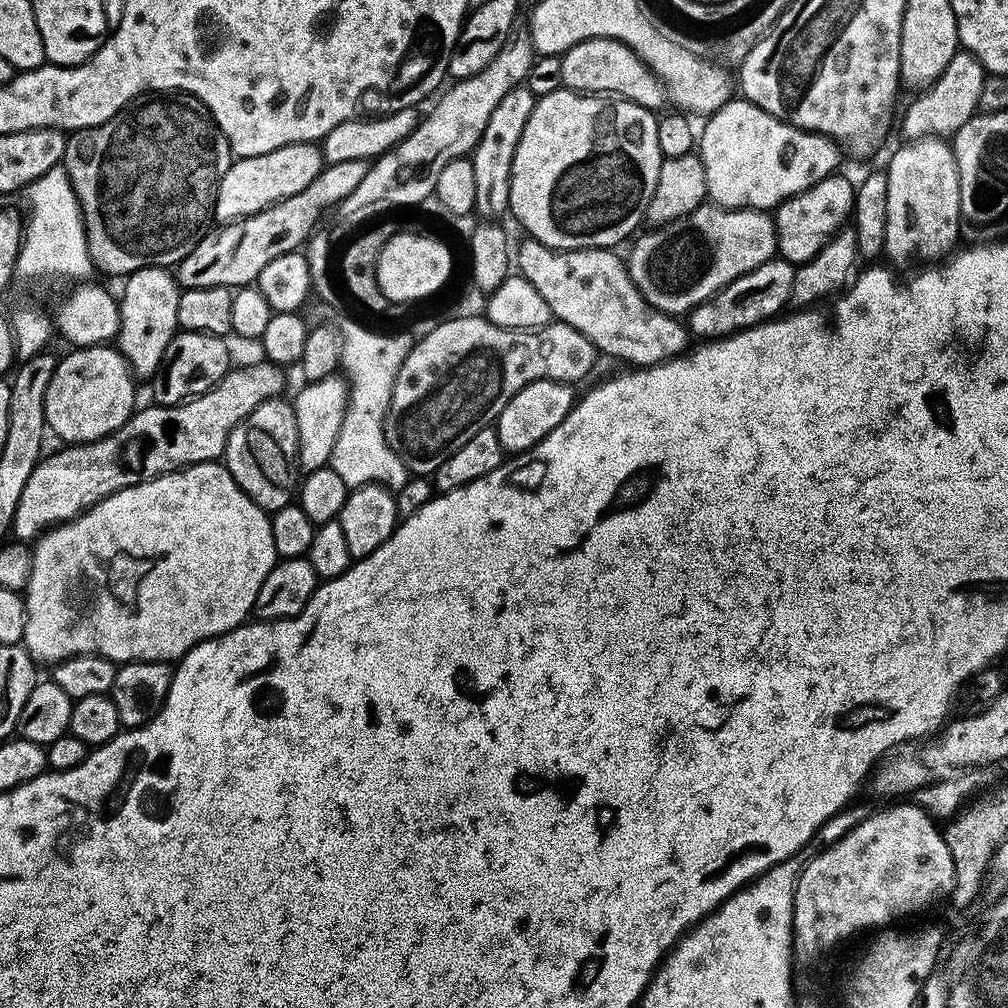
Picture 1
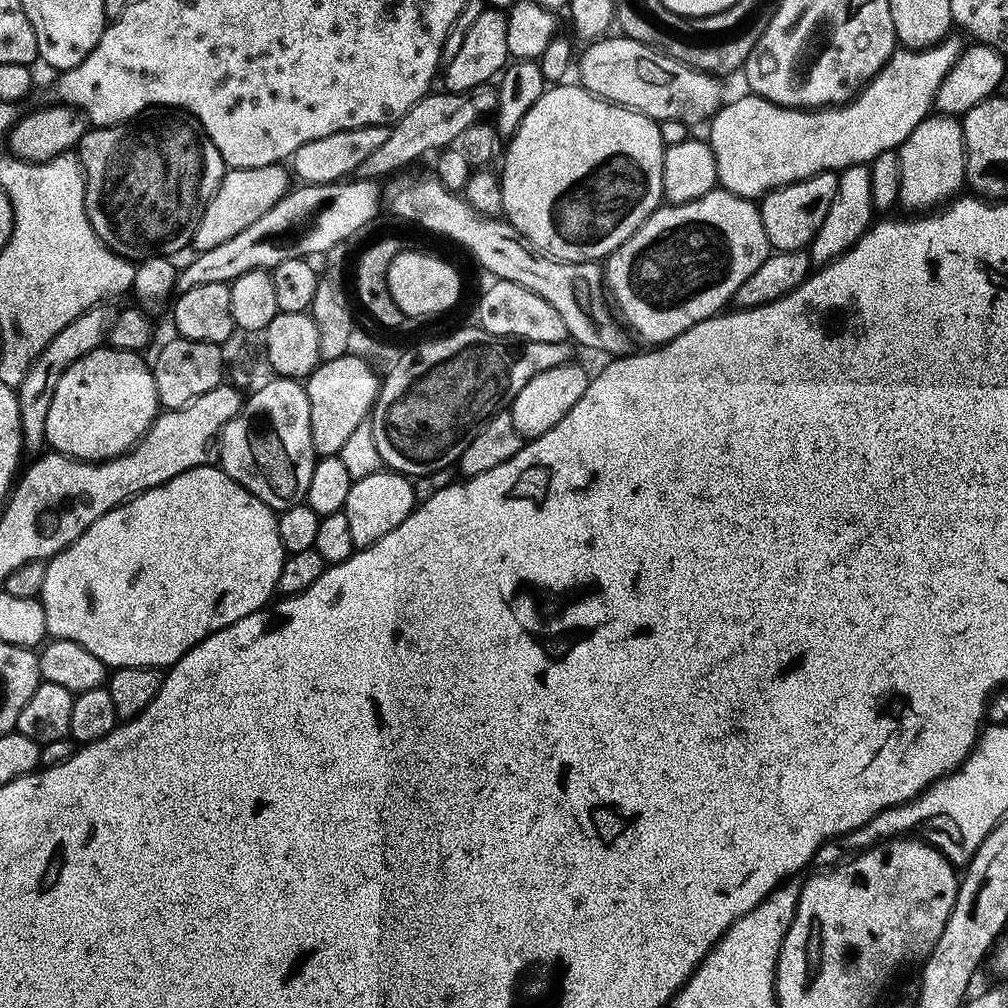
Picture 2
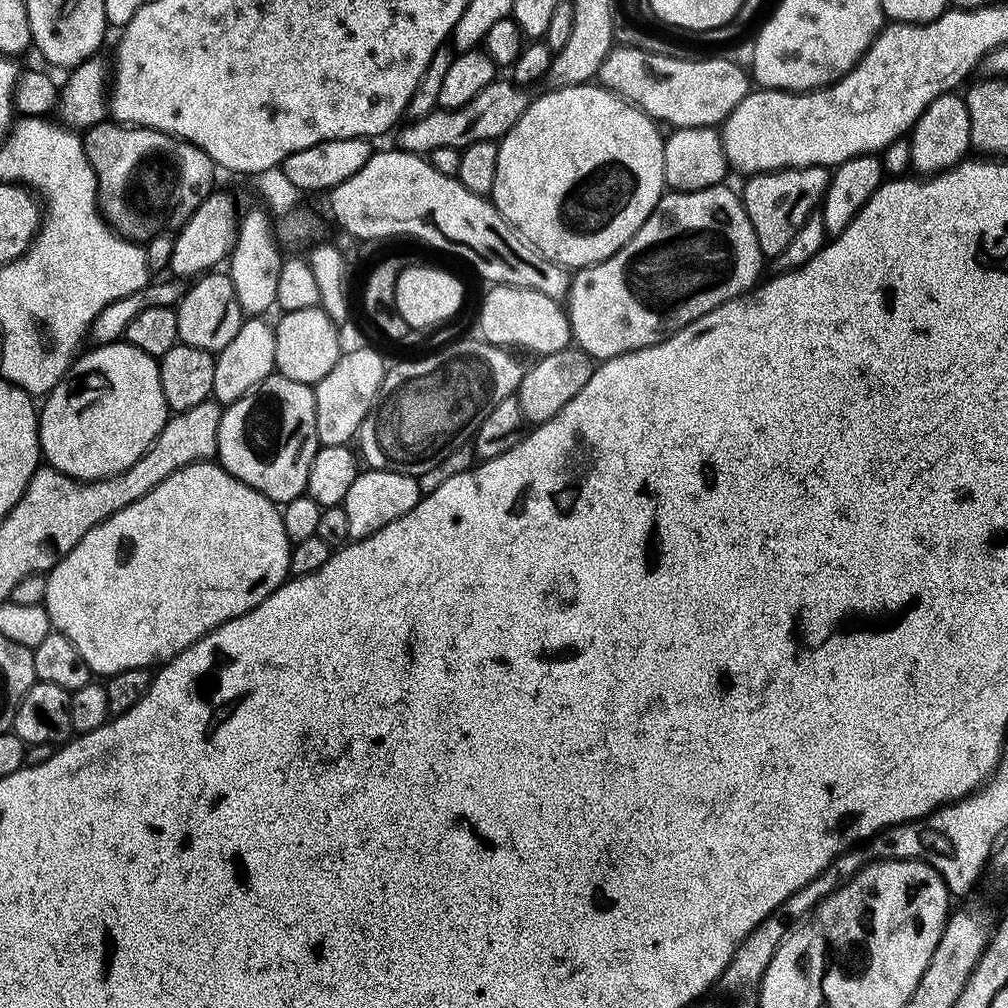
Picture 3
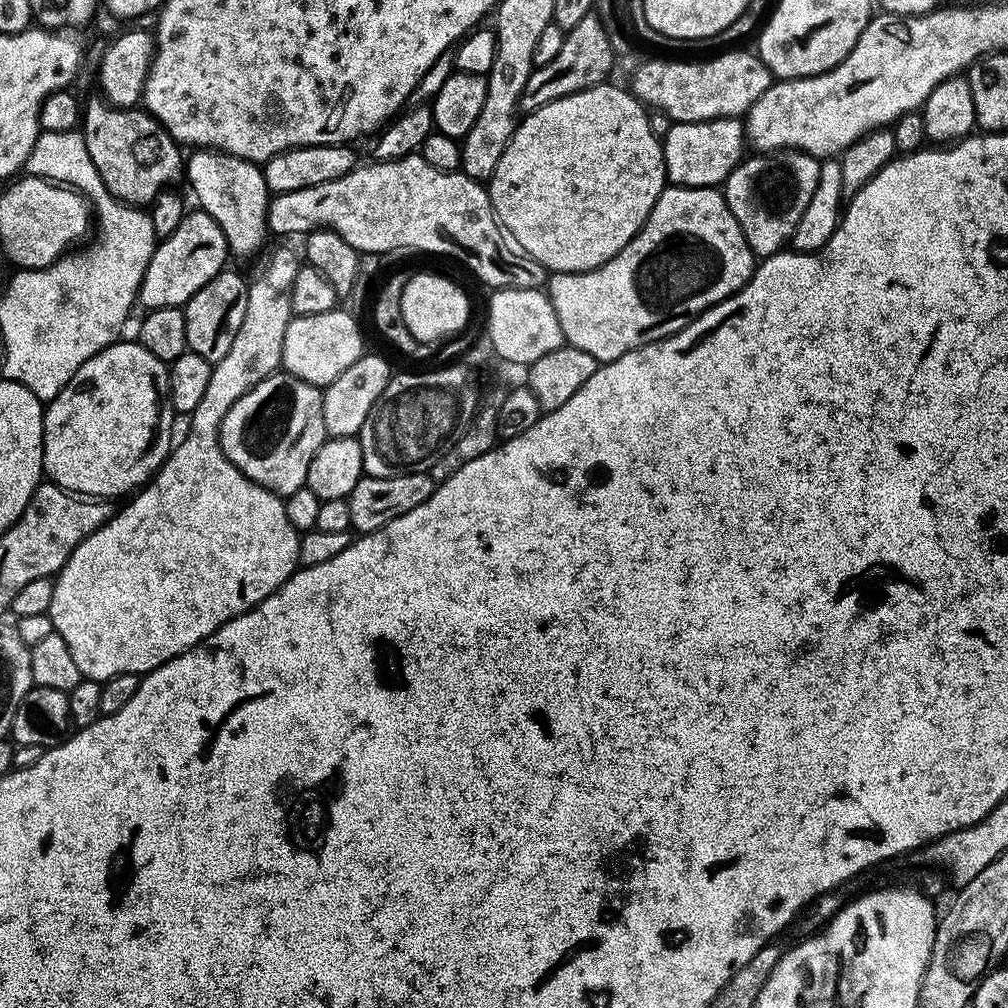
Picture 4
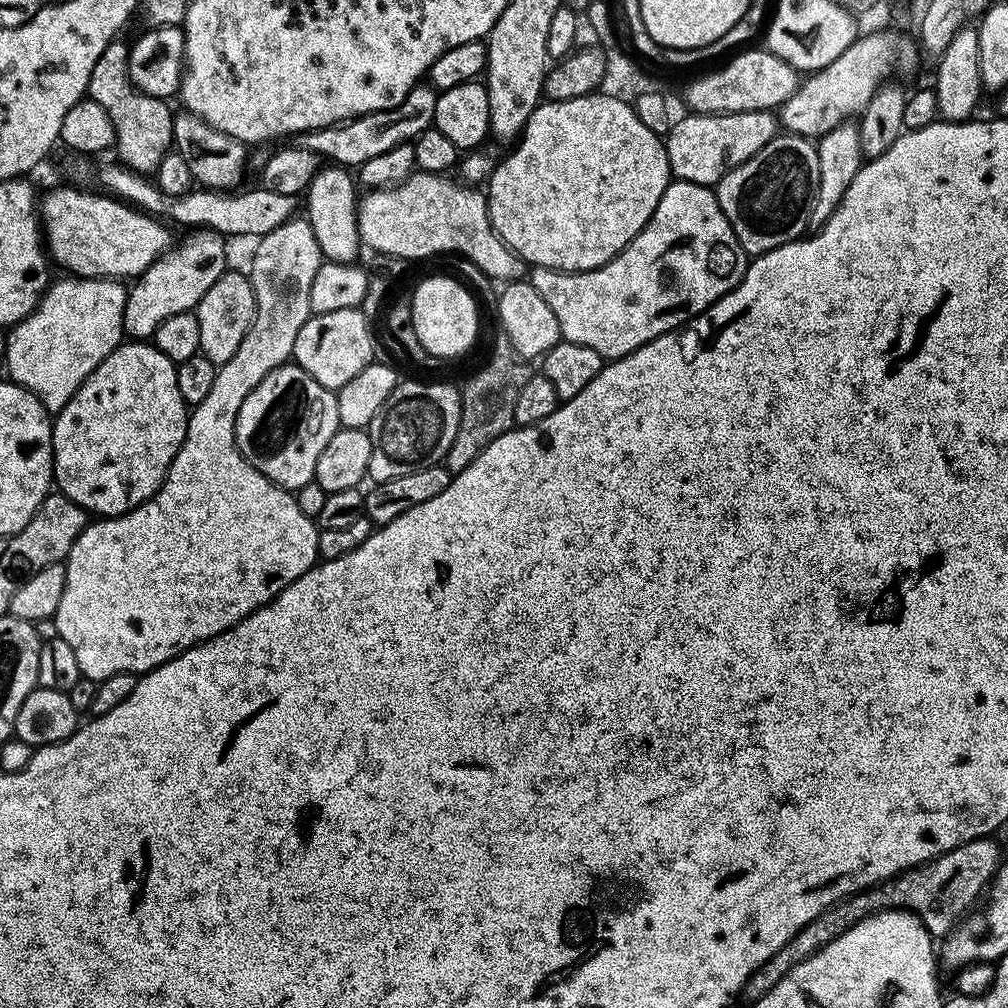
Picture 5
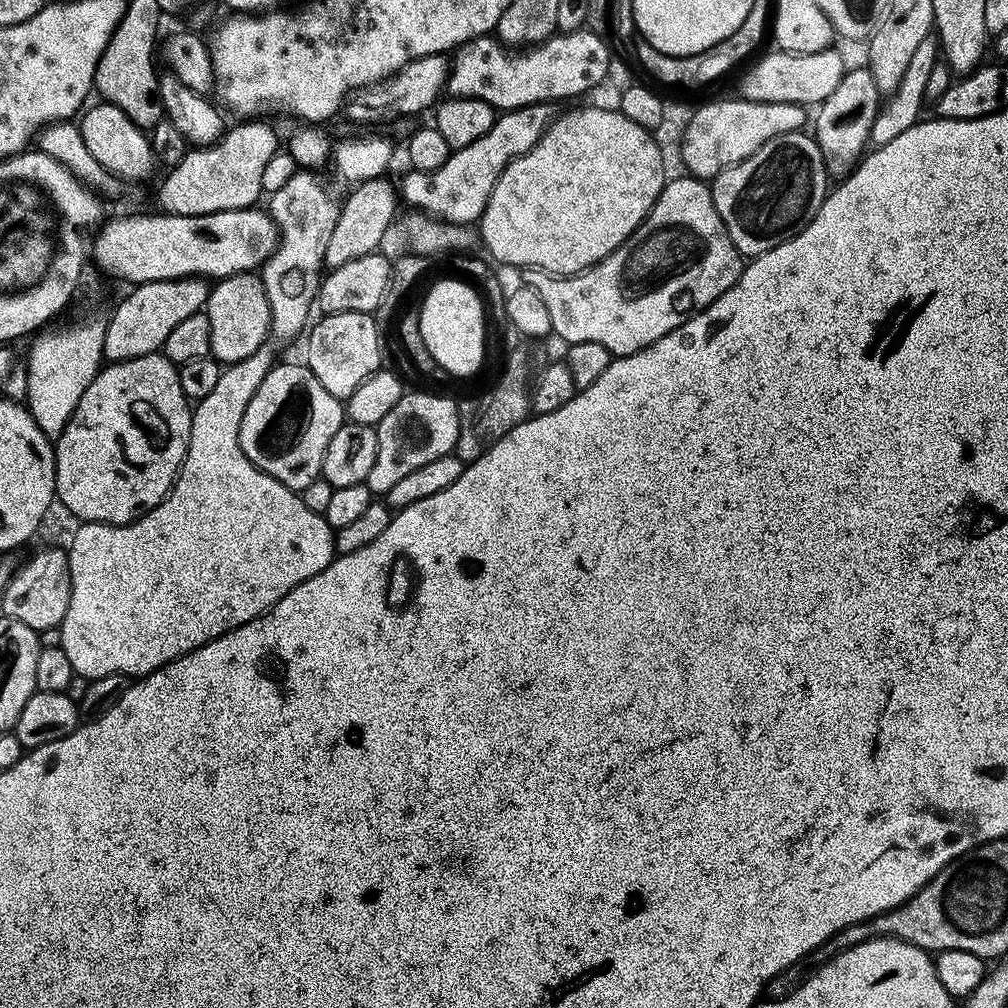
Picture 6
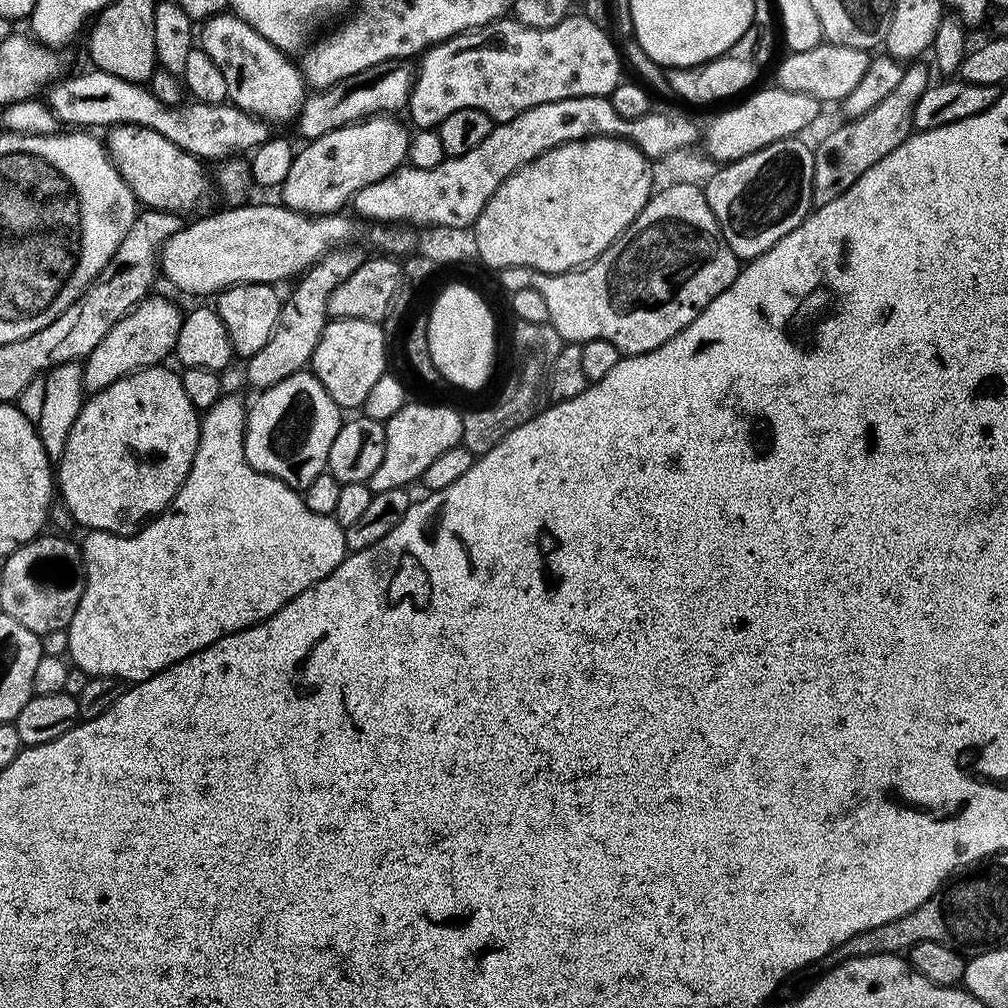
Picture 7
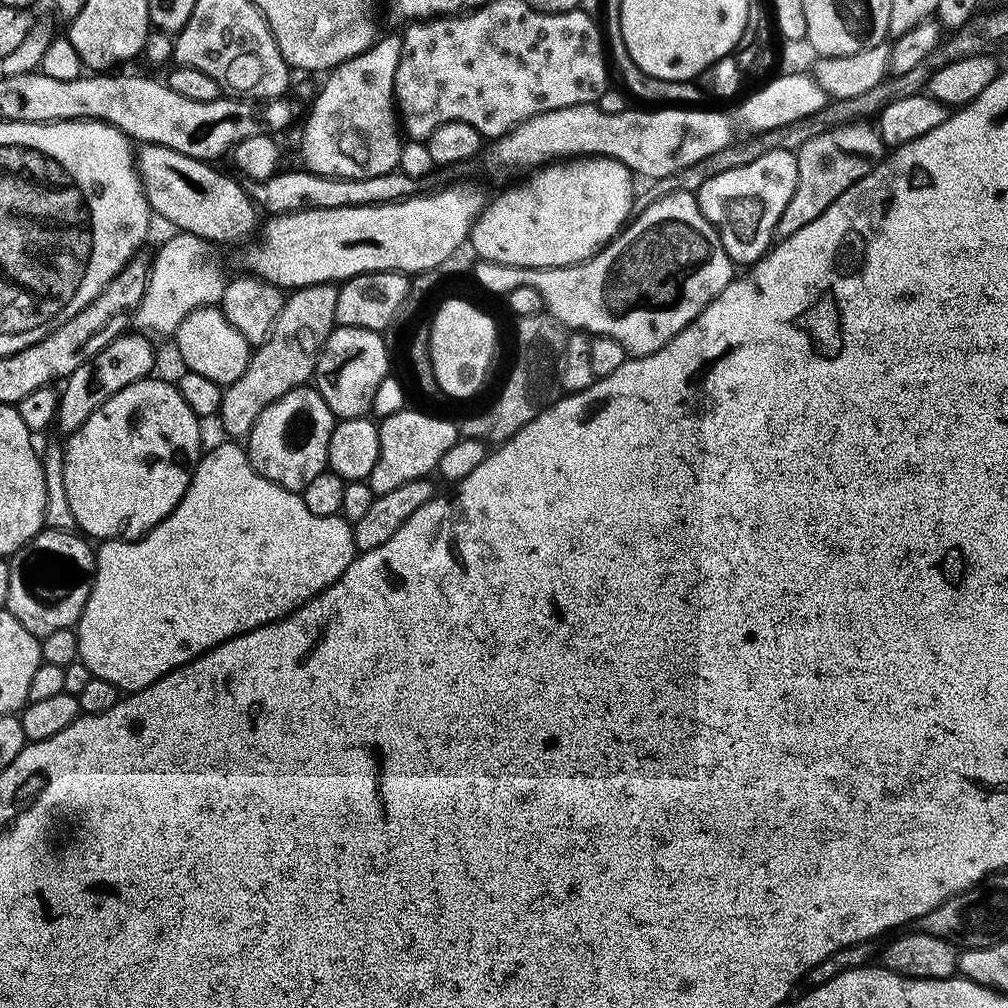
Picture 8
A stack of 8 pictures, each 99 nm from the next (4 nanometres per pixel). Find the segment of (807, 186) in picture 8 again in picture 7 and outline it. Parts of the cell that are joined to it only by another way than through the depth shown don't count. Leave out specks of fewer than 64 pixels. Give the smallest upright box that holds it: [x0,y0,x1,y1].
[812,62,930,206]

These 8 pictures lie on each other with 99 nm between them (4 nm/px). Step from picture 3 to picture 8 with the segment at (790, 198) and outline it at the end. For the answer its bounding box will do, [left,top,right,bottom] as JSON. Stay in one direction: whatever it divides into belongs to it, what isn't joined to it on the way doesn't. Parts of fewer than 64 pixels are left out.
[695,150,798,266]

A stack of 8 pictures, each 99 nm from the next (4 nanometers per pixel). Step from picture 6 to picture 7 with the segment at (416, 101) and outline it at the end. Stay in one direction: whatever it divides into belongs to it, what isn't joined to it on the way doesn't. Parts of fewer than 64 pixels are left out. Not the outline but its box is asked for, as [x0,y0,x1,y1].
[294,62,416,141]

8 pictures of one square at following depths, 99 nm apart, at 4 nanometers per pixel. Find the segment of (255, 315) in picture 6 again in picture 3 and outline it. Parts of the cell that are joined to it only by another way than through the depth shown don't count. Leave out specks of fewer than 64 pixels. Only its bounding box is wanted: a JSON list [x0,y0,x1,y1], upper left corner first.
[175,270,242,354]

